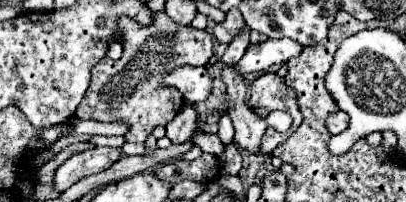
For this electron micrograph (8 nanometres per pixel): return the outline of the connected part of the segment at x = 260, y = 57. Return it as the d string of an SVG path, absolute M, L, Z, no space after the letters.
M268 38L262 44L250 46L242 60L238 62L238 70L242 74L252 72L266 72L270 66L286 64L290 58L298 56L302 52L302 44L290 38Z

